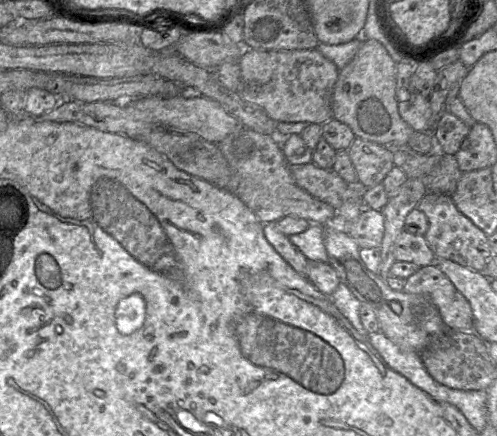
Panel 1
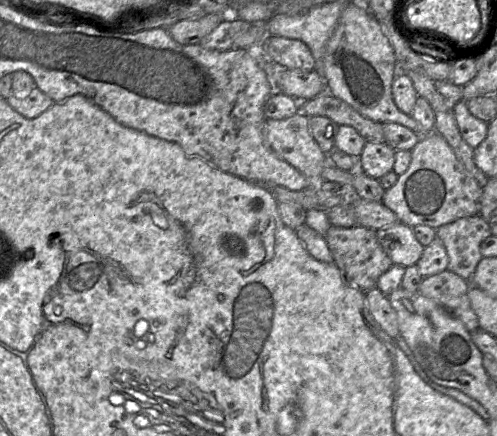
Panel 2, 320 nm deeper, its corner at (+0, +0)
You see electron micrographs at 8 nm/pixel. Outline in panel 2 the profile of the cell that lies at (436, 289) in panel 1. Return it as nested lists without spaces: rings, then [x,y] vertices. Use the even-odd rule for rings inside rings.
[[[446,269],[422,278],[417,291],[458,318],[471,333],[479,329],[479,321],[470,305],[468,288],[468,280]]]

